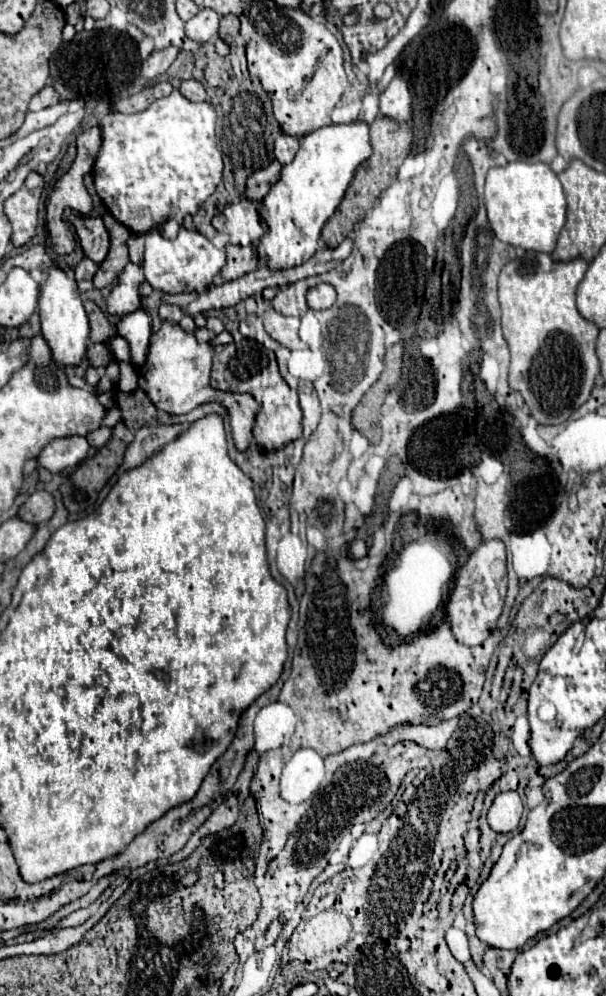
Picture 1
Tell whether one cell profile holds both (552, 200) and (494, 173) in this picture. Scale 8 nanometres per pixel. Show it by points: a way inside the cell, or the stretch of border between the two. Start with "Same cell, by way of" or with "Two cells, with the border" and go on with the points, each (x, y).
Same cell, by way of (548, 193)

